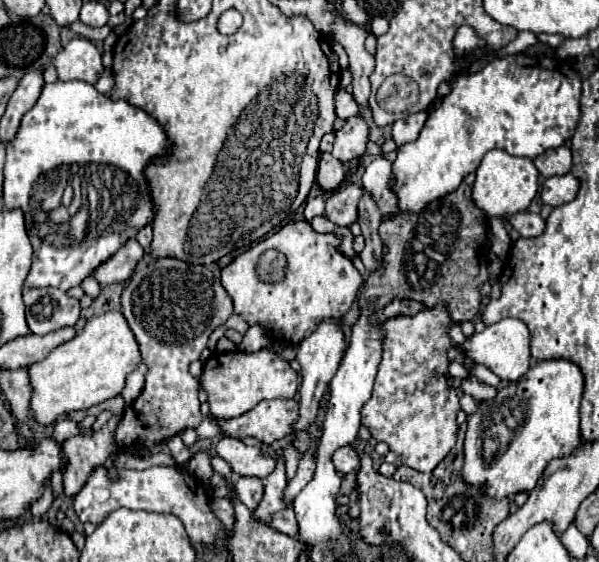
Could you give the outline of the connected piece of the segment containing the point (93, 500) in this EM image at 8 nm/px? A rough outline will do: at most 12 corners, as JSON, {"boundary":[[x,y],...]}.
{"boundary":[[180,468],[92,472],[74,496],[80,522],[118,510],[178,516],[190,542],[222,524],[202,482]]}

